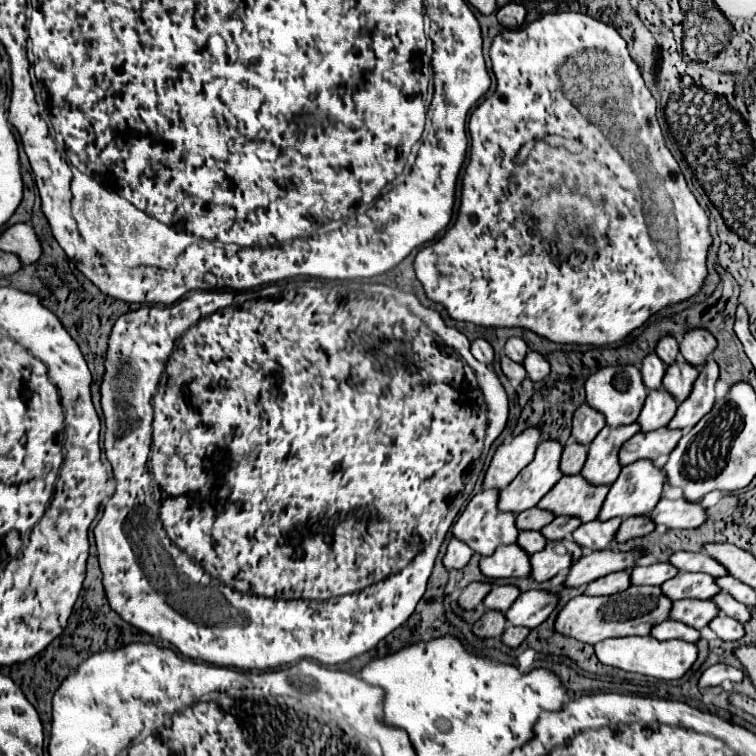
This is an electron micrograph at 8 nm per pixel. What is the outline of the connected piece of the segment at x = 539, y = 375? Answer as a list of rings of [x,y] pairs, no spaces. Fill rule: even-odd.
[[[530,350],[528,356],[524,358],[524,368],[526,368],[526,372],[528,372],[528,376],[530,376],[532,380],[542,380],[542,378],[546,378],[548,372],[550,372],[548,360],[546,360],[542,354],[534,352],[534,350]]]

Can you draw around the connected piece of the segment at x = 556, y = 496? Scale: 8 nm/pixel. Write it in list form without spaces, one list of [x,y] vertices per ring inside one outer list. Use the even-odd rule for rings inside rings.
[[[562,476],[554,488],[542,496],[538,508],[550,510],[556,516],[578,516],[582,522],[596,520],[602,502],[608,494],[604,484],[588,484],[584,476]]]

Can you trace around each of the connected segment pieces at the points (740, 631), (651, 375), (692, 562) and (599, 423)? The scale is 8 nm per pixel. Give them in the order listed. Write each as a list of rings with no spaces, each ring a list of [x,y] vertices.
[[[722,612],[708,624],[716,634],[718,634],[718,638],[722,638],[722,640],[740,640],[746,632],[744,632],[744,626],[738,622],[738,620],[734,620],[734,618],[730,618],[730,616],[724,616]]]
[[[650,352],[642,360],[642,378],[644,378],[644,384],[648,390],[656,390],[662,386],[664,370],[666,370],[666,364],[654,352]]]
[[[704,550],[702,552],[676,552],[670,556],[670,564],[674,564],[682,572],[704,572],[714,578],[728,574],[728,570],[720,562],[716,562],[712,556],[708,556]]]
[[[586,402],[580,404],[578,410],[574,412],[572,436],[580,444],[588,446],[602,428],[604,428],[604,416],[600,416],[600,412],[594,412],[594,408],[588,408]]]

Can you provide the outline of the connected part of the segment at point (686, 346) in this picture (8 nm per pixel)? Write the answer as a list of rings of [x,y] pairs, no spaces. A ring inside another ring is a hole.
[[[690,328],[680,342],[682,356],[694,366],[704,364],[714,348],[716,348],[716,338],[706,328]]]

